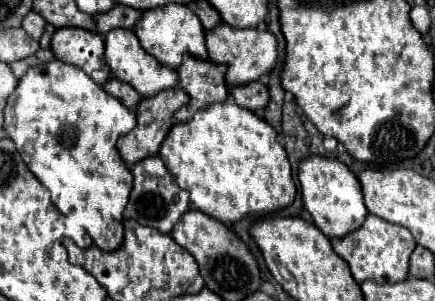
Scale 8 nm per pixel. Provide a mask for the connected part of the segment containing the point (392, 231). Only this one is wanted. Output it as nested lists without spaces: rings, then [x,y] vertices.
[[[369,213],[357,231],[345,235],[343,239],[333,239],[331,245],[335,253],[349,263],[351,275],[357,283],[363,283],[367,279],[373,279],[377,283],[397,283],[409,277],[409,255],[415,249],[413,235],[405,227],[391,225],[377,215]]]

